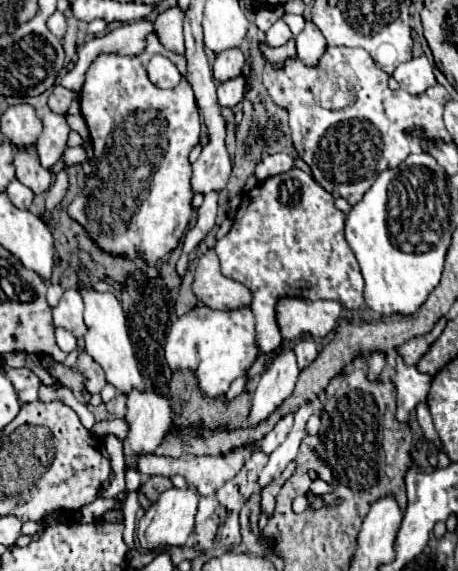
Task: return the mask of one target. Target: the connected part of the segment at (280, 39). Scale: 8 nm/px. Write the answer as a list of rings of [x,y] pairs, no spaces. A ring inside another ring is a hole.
[[[278,19],[278,21],[266,31],[266,41],[268,41],[270,47],[280,47],[280,45],[284,45],[290,37],[292,37],[292,33],[290,33],[288,25],[286,25],[282,19]]]

